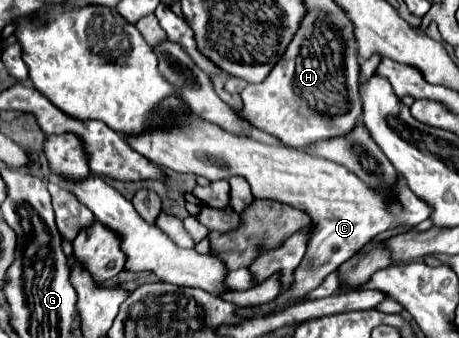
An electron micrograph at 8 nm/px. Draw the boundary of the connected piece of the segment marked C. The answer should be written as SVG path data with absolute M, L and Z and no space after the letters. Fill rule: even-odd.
M196 115L180 117L170 127L146 131L132 139L126 137L126 141L132 145L134 151L148 157L160 167L174 169L178 173L202 175L208 181L230 179L234 175L240 175L248 181L256 199L280 201L310 215L316 225L316 231L308 243L308 255L304 263L296 269L292 291L286 291L284 295L276 297L274 301L262 307L276 307L292 299L302 299L308 291L316 289L328 273L336 271L344 261L348 261L360 247L370 243L376 235L400 225L416 225L428 219L432 213L432 207L410 191L404 177L398 177L390 189L378 191L360 181L344 165L316 155L308 155L298 149L266 145L252 137L228 133L222 127L204 121ZM392 201L398 203L400 215L392 215Z

